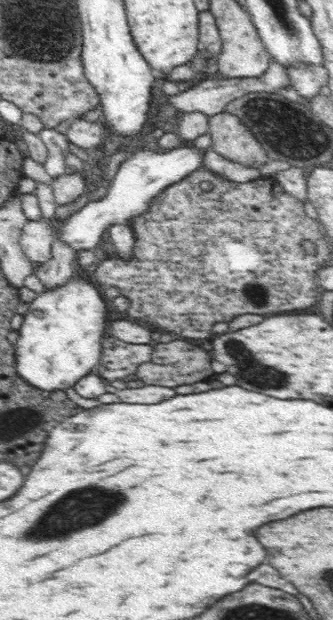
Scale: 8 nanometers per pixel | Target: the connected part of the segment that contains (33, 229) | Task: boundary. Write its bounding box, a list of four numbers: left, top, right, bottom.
[19,218,53,264]

